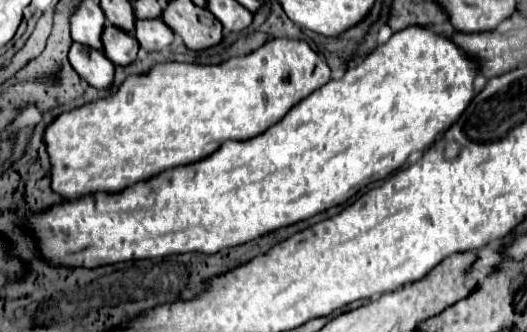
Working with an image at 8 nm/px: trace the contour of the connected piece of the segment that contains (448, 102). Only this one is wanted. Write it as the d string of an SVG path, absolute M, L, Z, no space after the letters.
M414 24L396 32L386 44L376 46L362 62L348 68L342 78L330 80L312 92L262 136L242 144L228 140L214 156L198 164L170 168L126 192L82 196L52 206L42 214L34 214L26 226L38 238L48 262L86 268L194 250L214 254L222 248L244 244L346 202L360 188L390 176L406 162L410 152L426 150L468 108L476 96L472 82L478 74L480 60L476 56L462 50L450 36L430 26Z

